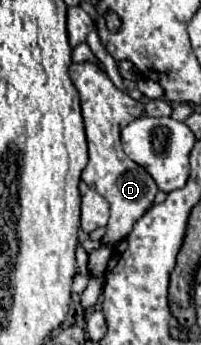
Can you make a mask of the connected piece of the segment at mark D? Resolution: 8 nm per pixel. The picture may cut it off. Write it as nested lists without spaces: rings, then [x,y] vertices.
[[[95,62],[71,64],[69,76],[81,96],[81,108],[89,144],[89,164],[85,166],[81,180],[91,188],[95,188],[111,204],[111,218],[103,240],[109,246],[113,246],[131,232],[133,224],[151,208],[153,198],[157,194],[157,184],[153,182],[153,178],[147,174],[145,168],[127,158],[119,140],[119,132],[123,130],[123,126],[127,126],[129,122],[133,122],[143,114],[143,104],[121,92],[109,80],[107,72],[101,70]]]

